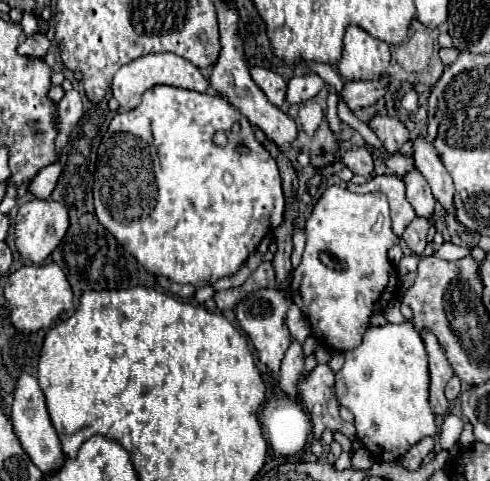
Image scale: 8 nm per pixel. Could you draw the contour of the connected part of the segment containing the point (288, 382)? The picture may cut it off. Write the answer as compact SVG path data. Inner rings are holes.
M293 340L289 350L285 352L283 356L283 362L281 362L281 380L279 380L279 386L283 392L287 392L289 396L295 396L295 388L297 388L297 380L301 376L301 370L303 370L303 364L305 364L305 354L303 354L303 346L301 342Z

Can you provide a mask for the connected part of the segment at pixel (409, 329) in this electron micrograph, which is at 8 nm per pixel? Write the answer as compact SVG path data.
M411 322L405 324L385 324L369 326L357 348L345 352L345 364L335 374L335 392L341 406L353 412L357 438L371 452L375 462L395 462L413 444L425 436L435 436L435 414L429 406L429 372L427 372L427 352L423 340Z

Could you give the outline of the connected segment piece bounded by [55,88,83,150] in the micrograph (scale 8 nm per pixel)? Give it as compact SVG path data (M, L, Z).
M75 88L65 92L63 100L59 102L57 114L59 114L59 136L55 140L55 146L61 150L69 140L71 128L79 122L81 114L83 114L83 96Z

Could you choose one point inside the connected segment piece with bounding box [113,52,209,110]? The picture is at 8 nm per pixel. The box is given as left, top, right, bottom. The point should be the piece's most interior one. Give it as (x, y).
(131, 80)

